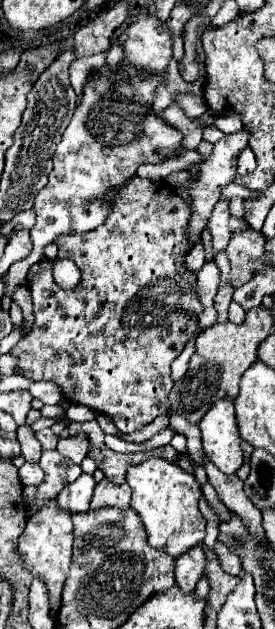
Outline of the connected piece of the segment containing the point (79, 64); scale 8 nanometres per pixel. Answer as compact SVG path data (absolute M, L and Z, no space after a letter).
M106 52L104 54L94 54L92 58L76 58L70 66L70 82L72 82L72 88L78 95L84 92L84 78L94 70L94 68L100 68L104 66L104 60L106 60Z

